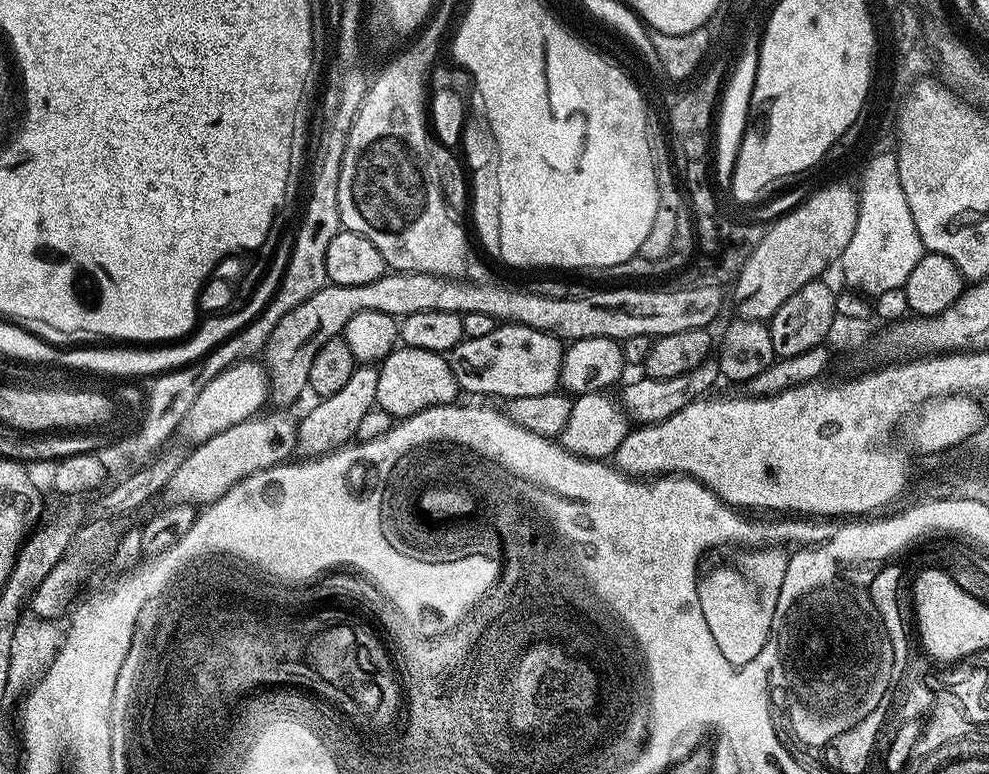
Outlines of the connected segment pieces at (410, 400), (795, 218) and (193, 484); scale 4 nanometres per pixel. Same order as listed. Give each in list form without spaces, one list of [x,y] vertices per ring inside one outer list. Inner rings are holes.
[[[408,345],[398,346],[384,361],[378,371],[375,405],[379,411],[390,413],[393,419],[407,419],[416,413],[442,405],[453,404],[460,394],[457,379],[443,353],[421,350]]]
[[[830,184],[815,193],[809,193],[805,201],[790,212],[773,221],[766,229],[766,234],[757,244],[755,250],[743,266],[740,275],[736,279],[733,288],[736,296],[737,312],[741,319],[758,320],[761,322],[771,319],[790,295],[797,293],[802,286],[812,280],[819,279],[824,270],[832,267],[839,261],[850,244],[857,226],[857,218],[860,214],[859,191],[842,184]]]
[[[262,414],[251,420],[243,420],[238,422],[238,426],[230,426],[230,430],[226,430],[222,434],[214,434],[214,438],[195,445],[191,449],[192,453],[177,468],[173,467],[171,469],[162,491],[162,499],[164,498],[166,502],[164,504],[168,506],[198,506],[198,504],[200,504],[199,506],[207,506],[215,504],[217,500],[221,500],[232,487],[238,482],[242,482],[246,477],[252,476],[255,472],[264,472],[267,468],[275,468],[277,464],[285,463],[296,449],[297,425],[284,417],[287,415],[276,415],[280,416],[266,418]]]

